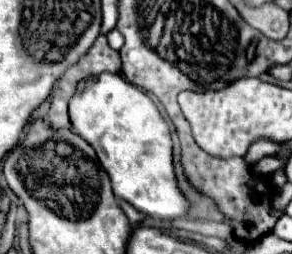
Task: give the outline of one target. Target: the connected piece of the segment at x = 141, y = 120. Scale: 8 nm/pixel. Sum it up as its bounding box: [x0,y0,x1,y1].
[69,73,189,219]

